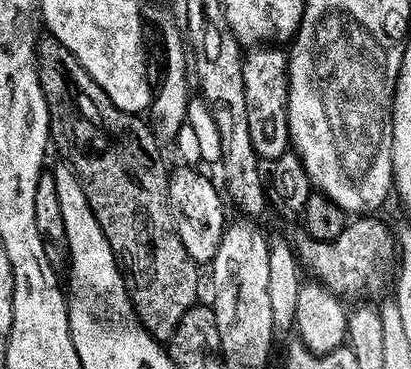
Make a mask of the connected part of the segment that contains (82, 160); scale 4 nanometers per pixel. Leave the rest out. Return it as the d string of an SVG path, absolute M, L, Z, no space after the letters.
M38 37L37 79L47 100L52 145L57 145L58 152L65 157L62 158L64 165L72 168L87 196L91 212L95 212L95 220L99 220L99 228L103 228L103 236L107 236L107 244L111 244L111 252L125 278L125 290L141 327L157 342L168 343L175 328L179 328L179 320L183 320L183 312L198 305L199 266L187 256L187 248L183 248L183 240L177 235L177 223L169 207L170 171L165 170L165 162L157 151L158 139L144 117L128 114L111 104L103 88L95 84L93 77L58 38Z

